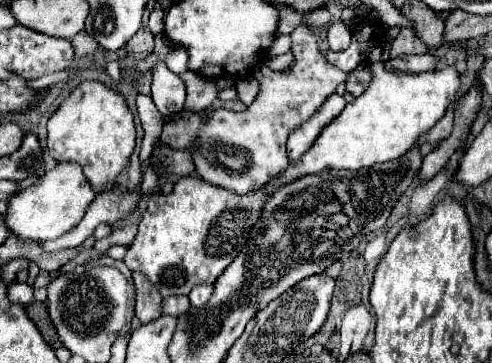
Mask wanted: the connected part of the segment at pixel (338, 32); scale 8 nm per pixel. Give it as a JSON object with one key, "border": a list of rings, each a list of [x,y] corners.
{"border":[[[342,20],[329,26],[329,47],[331,50],[346,50],[351,43],[351,31]]]}

